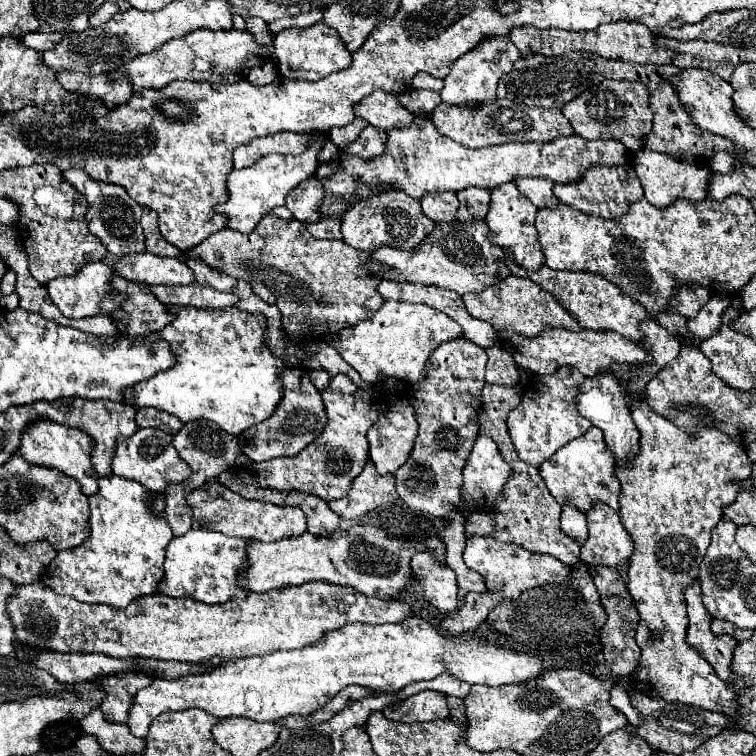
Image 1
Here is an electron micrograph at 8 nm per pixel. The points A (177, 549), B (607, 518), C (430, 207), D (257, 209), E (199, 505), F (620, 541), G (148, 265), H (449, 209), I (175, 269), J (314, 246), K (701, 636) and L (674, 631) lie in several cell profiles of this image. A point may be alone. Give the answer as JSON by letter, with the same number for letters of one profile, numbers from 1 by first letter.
{"A":1,"B":2,"C":3,"D":4,"E":5,"F":2,"G":6,"H":3,"I":6,"J":7,"K":8,"L":9}

